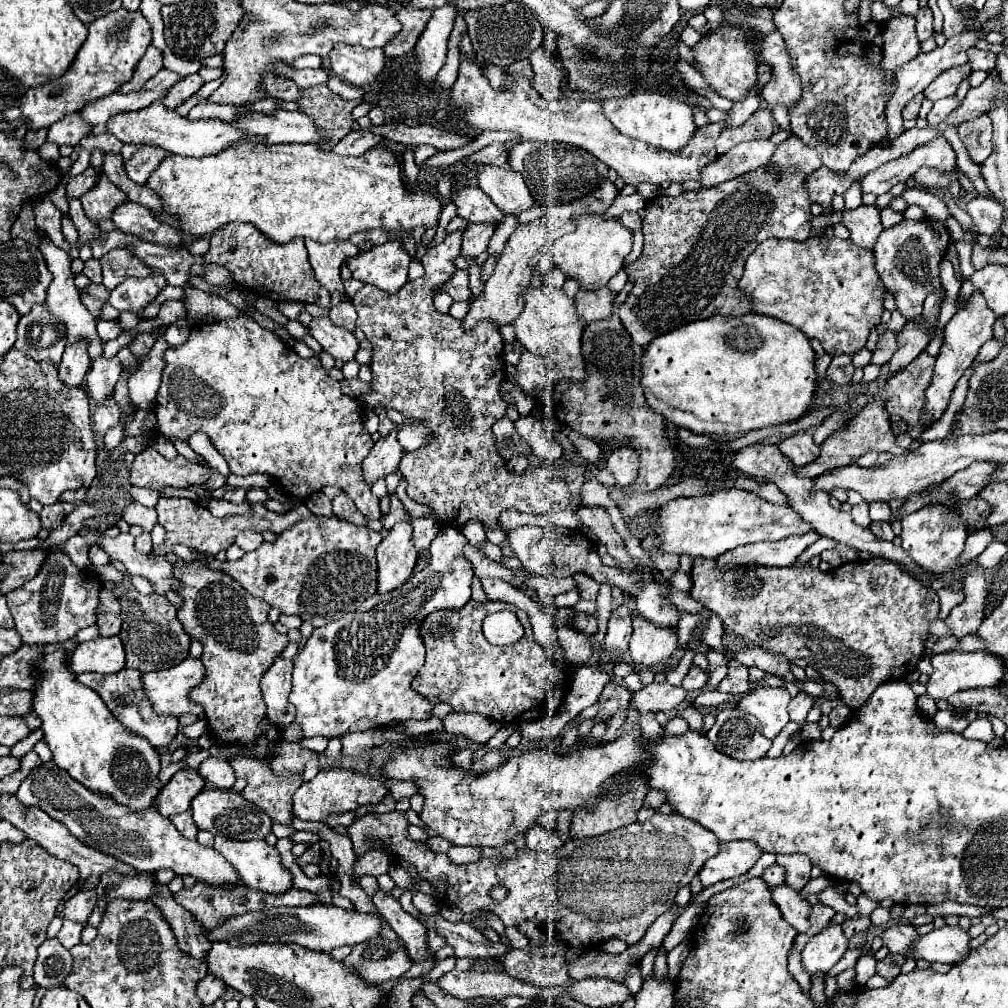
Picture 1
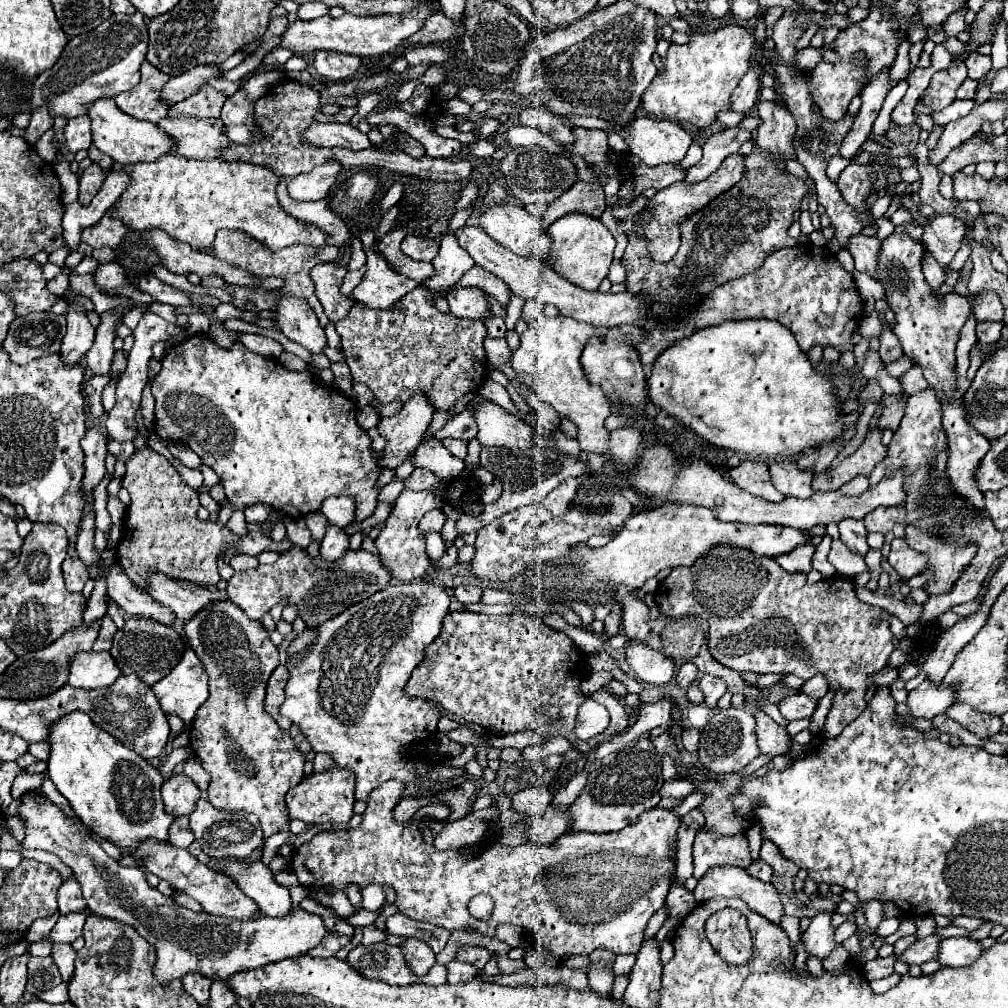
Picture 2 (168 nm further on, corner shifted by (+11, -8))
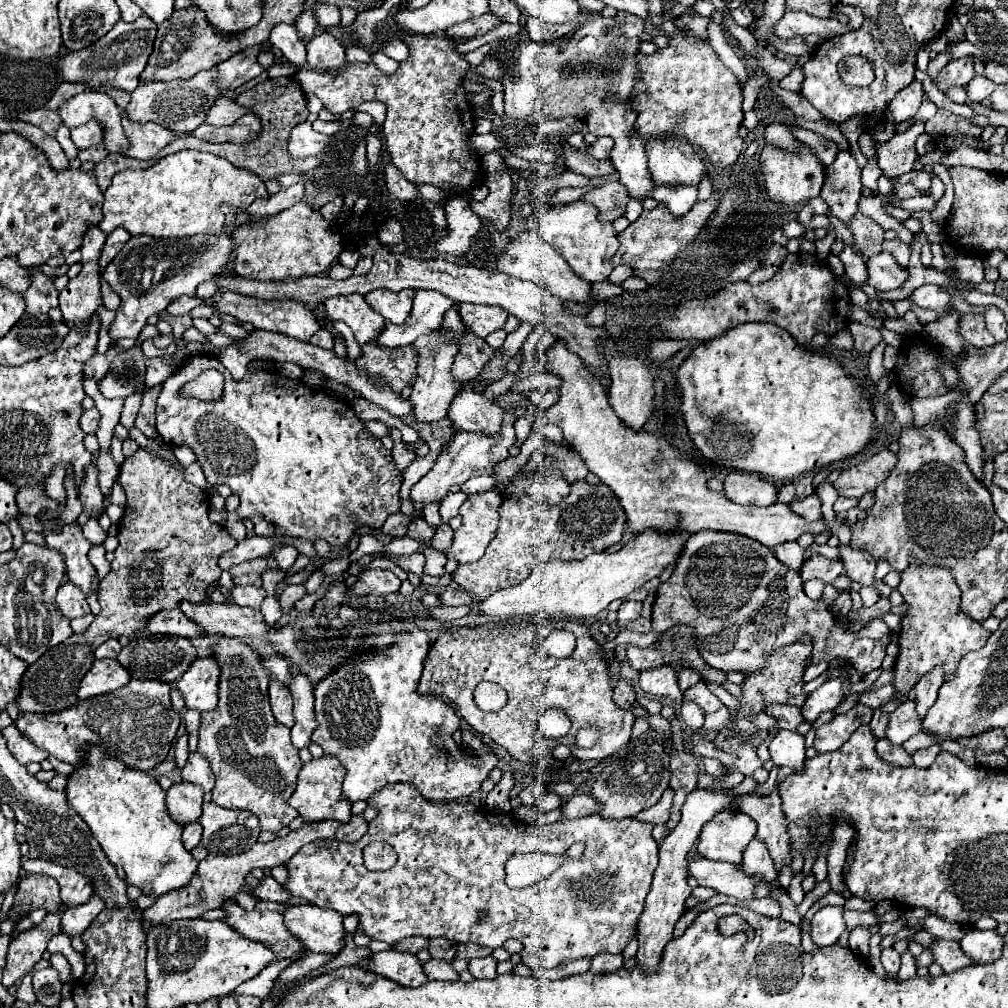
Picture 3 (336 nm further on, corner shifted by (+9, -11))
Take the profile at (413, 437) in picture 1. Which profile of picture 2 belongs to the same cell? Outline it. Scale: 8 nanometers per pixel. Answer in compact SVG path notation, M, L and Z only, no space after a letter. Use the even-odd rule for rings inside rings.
M438 439L422 441L410 455L410 461L414 467L426 467L430 471L436 471L438 477L450 479L464 471L464 463L454 457Z

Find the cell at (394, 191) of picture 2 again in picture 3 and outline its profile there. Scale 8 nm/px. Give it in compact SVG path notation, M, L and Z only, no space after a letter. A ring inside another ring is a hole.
M374 290L366 294L366 302L392 324L406 322L412 310L412 298L414 298L414 290L402 290L402 292Z

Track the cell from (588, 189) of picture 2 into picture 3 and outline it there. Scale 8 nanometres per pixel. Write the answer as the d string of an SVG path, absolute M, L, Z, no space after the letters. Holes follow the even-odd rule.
M606 182L600 188L588 192L582 200L592 202L600 210L600 220L614 222L624 216L628 204L628 192L620 182Z

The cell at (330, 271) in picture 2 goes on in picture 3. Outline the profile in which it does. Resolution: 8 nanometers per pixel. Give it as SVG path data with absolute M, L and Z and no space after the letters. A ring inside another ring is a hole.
M362 294L334 296L326 300L324 306L326 306L328 320L346 322L360 344L366 344L376 336L380 336L380 332L386 326L386 320L382 320L382 316L378 316L378 312L370 308L370 304L364 300Z

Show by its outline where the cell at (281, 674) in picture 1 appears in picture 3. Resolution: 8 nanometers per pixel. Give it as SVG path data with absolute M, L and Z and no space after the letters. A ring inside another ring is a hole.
M268 684L268 696L270 696L270 706L272 706L272 714L274 718L292 728L294 726L294 714L292 714L292 694L288 688L282 688L282 684Z

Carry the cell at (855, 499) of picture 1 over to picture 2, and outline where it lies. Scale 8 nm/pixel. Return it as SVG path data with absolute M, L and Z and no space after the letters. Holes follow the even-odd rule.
M844 519L838 523L840 529L840 541L854 553L866 555L866 551L870 549L866 543L866 529L862 521L856 519Z

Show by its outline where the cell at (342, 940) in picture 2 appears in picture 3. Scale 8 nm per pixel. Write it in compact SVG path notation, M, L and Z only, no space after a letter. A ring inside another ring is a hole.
M272 960L258 976L254 976L252 980L240 984L234 992L236 992L236 994L254 994L254 996L258 996L258 998L264 1000L264 998L270 994L270 984L276 982L278 974L280 974L288 964L290 964L288 960L282 960L282 962L278 962L278 964L276 964L276 960Z

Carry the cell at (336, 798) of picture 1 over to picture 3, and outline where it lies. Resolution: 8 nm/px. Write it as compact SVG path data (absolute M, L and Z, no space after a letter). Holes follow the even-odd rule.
M322 756L306 762L300 770L298 776L298 786L288 800L292 808L298 810L298 814L306 822L318 822L318 820L338 820L338 822L350 822L352 812L350 812L350 800L342 794L342 780L344 780L346 770L342 764L338 764L338 758L334 756Z

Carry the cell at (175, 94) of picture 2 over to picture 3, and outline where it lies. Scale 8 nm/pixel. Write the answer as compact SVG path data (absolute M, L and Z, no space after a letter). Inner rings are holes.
M264 44L248 48L238 52L236 56L232 56L230 60L218 64L218 68L214 68L214 72L218 72L222 76L222 88L238 88L244 82L256 78L264 68L258 64L258 54L268 50Z

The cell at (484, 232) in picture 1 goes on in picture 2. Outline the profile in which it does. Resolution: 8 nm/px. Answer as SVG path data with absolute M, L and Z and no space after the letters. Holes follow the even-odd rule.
M448 231L440 243L440 251L432 261L434 265L434 277L426 279L424 285L432 289L434 293L442 289L450 289L472 265L472 257L468 257L468 251L458 245L454 231Z

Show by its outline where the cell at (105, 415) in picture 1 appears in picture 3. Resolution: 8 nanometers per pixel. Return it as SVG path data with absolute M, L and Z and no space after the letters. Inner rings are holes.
M94 354L86 364L84 364L84 374L88 374L94 380L100 380L108 372L108 360L104 354Z

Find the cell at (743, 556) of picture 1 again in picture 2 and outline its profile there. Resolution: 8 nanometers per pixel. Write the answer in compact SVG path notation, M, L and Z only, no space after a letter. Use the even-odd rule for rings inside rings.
M806 543L806 545L800 545L796 547L794 551L786 553L786 555L778 555L774 557L774 561L786 569L788 573L808 573L812 567L812 555L814 555L814 545Z

